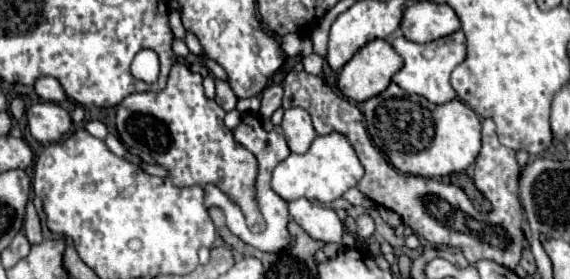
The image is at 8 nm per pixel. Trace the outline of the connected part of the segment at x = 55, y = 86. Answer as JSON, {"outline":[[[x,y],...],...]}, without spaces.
{"outline":[[[38,77],[34,83],[34,91],[40,99],[44,101],[52,101],[52,103],[60,103],[66,99],[66,93],[62,89],[62,85],[54,79],[54,77]]]}

